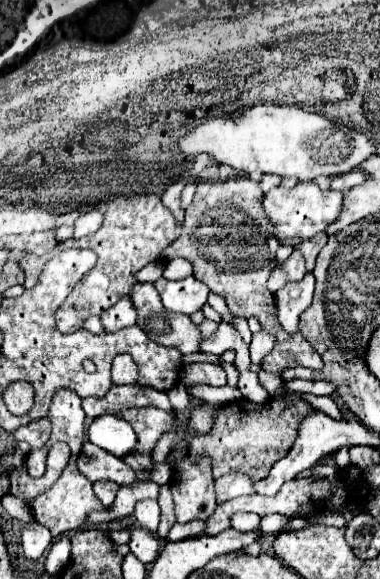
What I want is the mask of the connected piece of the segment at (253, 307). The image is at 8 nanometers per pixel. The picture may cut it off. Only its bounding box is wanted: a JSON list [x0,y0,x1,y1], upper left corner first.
[159,176,324,372]

